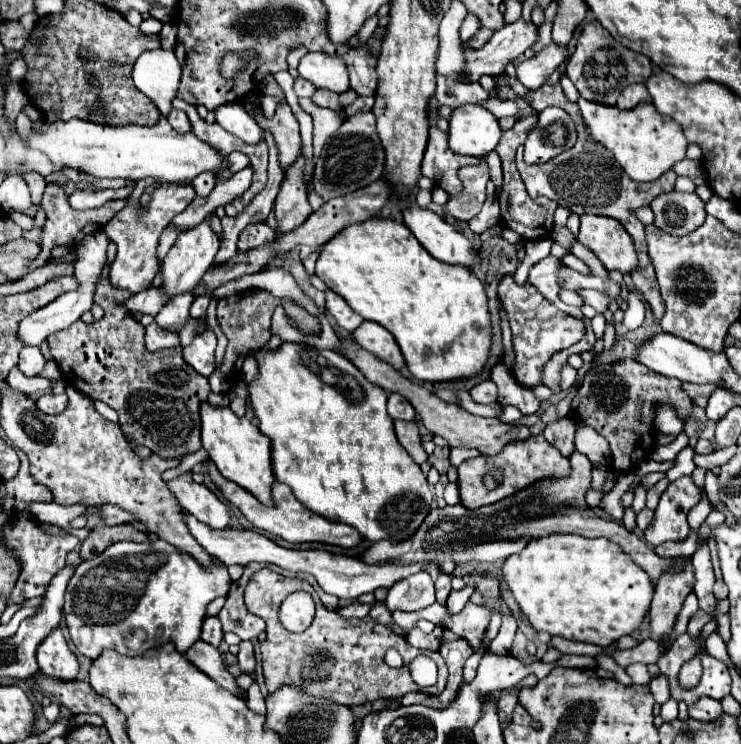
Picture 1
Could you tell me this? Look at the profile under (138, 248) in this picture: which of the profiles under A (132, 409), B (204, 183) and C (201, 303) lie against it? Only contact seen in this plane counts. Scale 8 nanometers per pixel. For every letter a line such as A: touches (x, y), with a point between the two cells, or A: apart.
A: touches (109, 270)
B: touches (193, 187)
C: apart

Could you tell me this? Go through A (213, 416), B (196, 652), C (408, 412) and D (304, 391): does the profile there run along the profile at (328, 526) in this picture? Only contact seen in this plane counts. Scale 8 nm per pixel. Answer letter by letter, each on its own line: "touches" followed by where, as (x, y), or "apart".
A: touches (242, 486)
B: apart
C: apart
D: touches (317, 512)

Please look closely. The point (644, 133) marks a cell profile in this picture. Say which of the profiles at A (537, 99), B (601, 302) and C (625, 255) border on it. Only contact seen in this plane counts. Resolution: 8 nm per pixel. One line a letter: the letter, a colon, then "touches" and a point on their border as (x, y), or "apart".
A: touches (612, 152)
B: apart
C: apart

